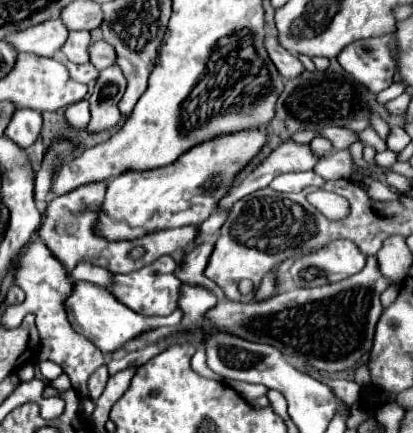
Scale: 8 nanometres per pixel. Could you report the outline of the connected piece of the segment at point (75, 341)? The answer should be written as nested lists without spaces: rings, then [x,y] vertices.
[[[31,241],[29,247],[25,249],[25,255],[21,257],[19,271],[17,271],[17,285],[25,291],[27,299],[21,305],[25,313],[35,313],[37,315],[37,329],[41,335],[41,351],[39,351],[39,361],[55,361],[59,363],[65,373],[71,379],[73,389],[81,393],[81,397],[89,397],[87,391],[87,379],[89,375],[105,365],[105,355],[83,335],[75,333],[65,311],[65,301],[73,291],[73,281],[69,279],[69,271],[57,263],[53,253],[47,249],[45,243],[41,241]]]

